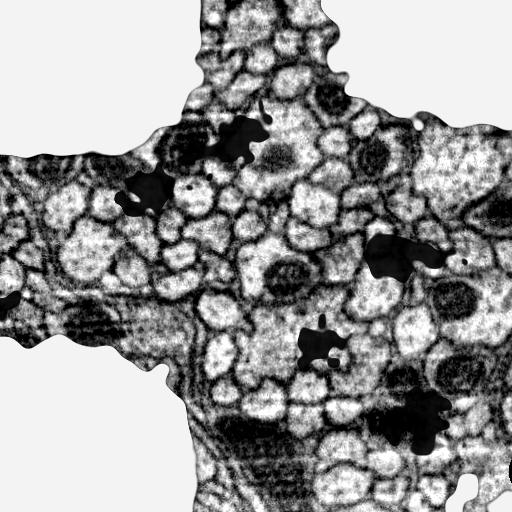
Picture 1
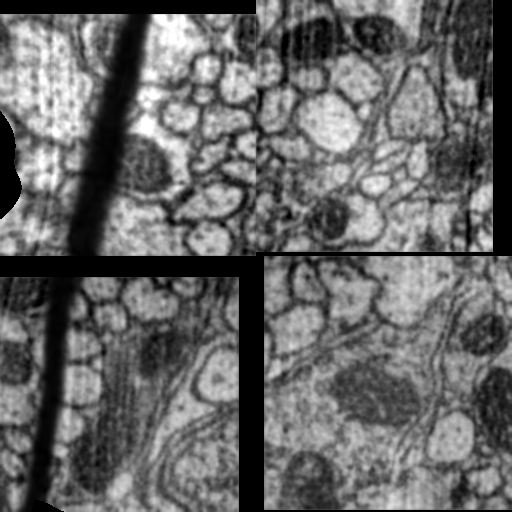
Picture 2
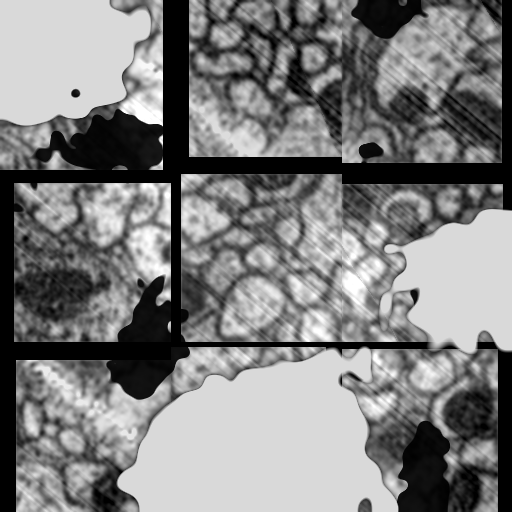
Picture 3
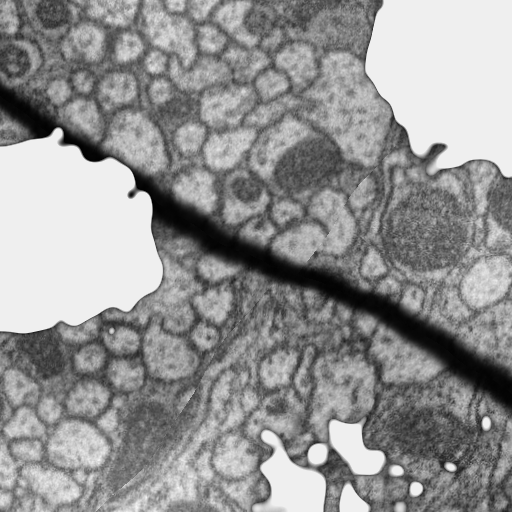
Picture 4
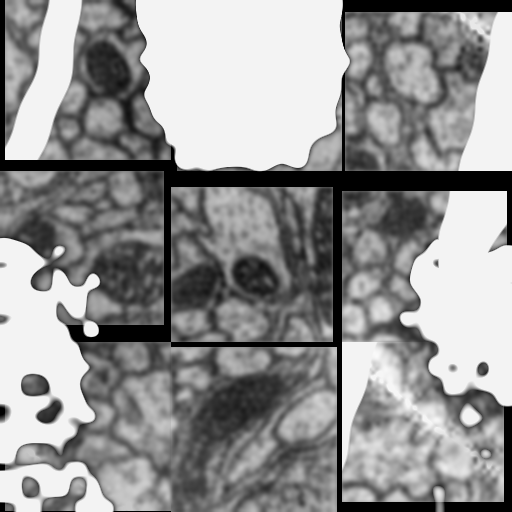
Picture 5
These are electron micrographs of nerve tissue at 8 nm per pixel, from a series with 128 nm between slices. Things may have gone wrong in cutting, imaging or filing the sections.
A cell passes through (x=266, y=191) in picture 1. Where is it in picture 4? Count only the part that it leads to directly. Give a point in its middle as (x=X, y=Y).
(x=134, y=147)

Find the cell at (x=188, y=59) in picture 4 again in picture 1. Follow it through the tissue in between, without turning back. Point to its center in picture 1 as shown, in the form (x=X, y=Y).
(x=251, y=23)

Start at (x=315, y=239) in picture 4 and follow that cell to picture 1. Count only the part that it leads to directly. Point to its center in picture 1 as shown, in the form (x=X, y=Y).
(x=91, y=249)

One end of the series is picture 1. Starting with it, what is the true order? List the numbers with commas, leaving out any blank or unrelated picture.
1, 5, 2, 3, 4

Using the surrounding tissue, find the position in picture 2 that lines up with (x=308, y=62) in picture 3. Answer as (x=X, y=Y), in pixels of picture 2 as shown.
(x=176, y=122)

